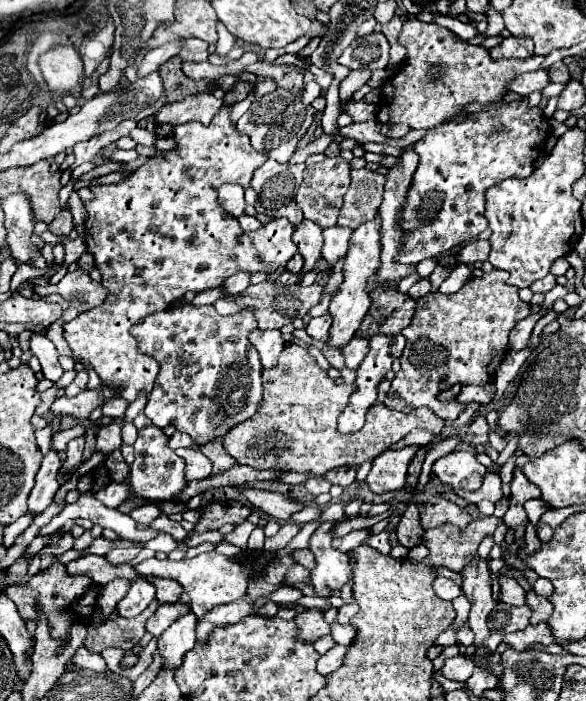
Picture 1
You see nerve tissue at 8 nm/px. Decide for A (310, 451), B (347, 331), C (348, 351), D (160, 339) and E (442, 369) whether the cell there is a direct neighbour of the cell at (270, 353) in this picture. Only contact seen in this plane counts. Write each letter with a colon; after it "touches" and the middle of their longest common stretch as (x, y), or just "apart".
A: touches (277, 359)
B: apart
C: apart
D: touches (255, 347)
E: apart

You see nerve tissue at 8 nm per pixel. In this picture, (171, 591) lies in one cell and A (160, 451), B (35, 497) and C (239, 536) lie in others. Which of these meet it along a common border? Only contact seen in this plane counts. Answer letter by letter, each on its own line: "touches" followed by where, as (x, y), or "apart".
A: apart
B: apart
C: apart

